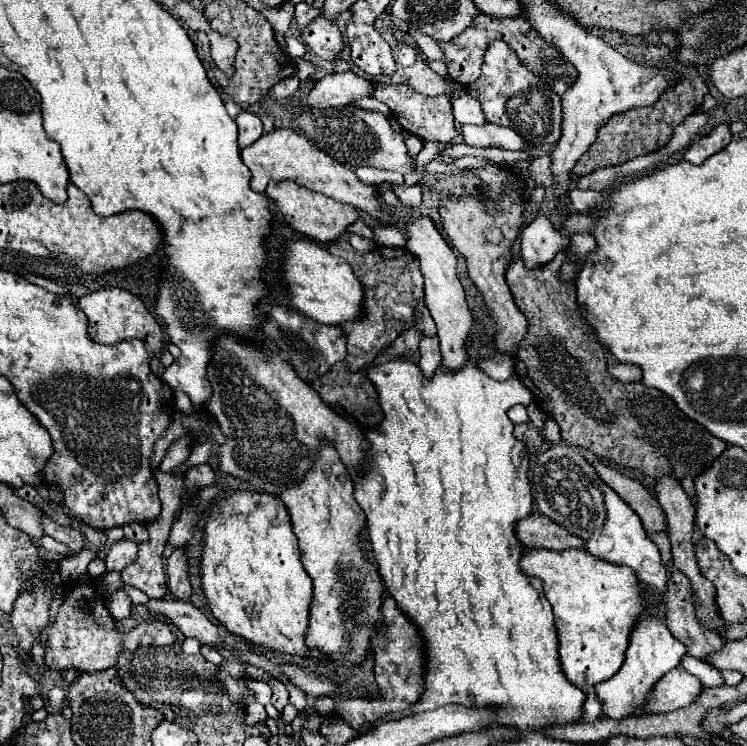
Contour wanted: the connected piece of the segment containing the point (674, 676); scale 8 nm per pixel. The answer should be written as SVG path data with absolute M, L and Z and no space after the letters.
M675 667L665 673L649 693L649 699L643 703L641 711L645 713L667 713L681 707L687 707L701 691L697 677L689 675L683 667Z

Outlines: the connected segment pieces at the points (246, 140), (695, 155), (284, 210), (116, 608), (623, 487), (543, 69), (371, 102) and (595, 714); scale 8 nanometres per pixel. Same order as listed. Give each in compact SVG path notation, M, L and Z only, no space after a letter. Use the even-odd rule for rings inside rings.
M241 111L237 115L237 125L239 125L239 147L247 147L251 143L255 143L261 135L263 135L263 123L257 115Z
M717 125L709 135L701 137L699 141L691 143L691 147L685 151L683 159L693 163L693 165L701 165L705 159L709 159L713 153L721 151L727 143L731 141L731 131L729 125Z
M293 181L269 183L265 195L271 197L271 201L277 205L279 213L285 217L285 221L291 225L291 229L295 229L295 231L299 231L299 233L303 233L303 235L307 235L311 239L317 239L321 243L335 241L359 217L359 213L357 213L357 209L353 205L333 201L331 197L325 197L321 193L313 193L313 191L301 187L301 185L293 183Z
M123 589L115 591L115 593L109 597L109 603L107 603L111 615L113 615L117 621L123 621L123 619L131 617L131 605L133 605L133 603L131 603L131 597L129 597Z
M593 461L591 463L597 471L597 475L615 491L619 493L619 497L631 507L635 509L635 513L641 517L643 527L647 533L655 533L655 531L665 531L667 523L665 523L665 513L659 507L657 499L653 495L649 495L649 491L635 479L625 477L617 467L613 467L611 463L603 463L603 461Z
M479 13L475 19L473 19L473 25L467 27L461 35L457 35L453 41L449 43L439 43L441 49L445 51L445 57L449 61L447 69L449 69L449 75L451 79L455 79L457 83L461 85L469 85L473 83L479 75L481 75L481 63L483 63L483 53L487 49L487 43L493 41L493 39L505 39L511 49L517 53L519 61L533 73L533 75L539 75L543 77L543 81L547 81L553 91L557 95L563 95L565 89L575 81L575 69L557 53L555 47L547 45L539 35L537 31L525 21L525 19L495 19L491 15L485 15L485 13Z
M365 97L365 99L357 99L357 101L353 101L351 105L355 105L355 107L361 107L363 111L377 111L377 113L385 115L387 119L391 119L391 117L393 117L393 113L389 111L389 107L387 107L385 103L381 103L381 101L377 101L377 99L373 99L373 97Z
M589 693L585 697L583 703L583 711L581 711L581 723L589 723L589 721L597 721L599 717L603 717L603 703L595 697L595 693Z

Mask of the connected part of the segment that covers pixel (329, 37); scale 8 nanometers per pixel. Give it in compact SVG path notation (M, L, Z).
M323 15L313 19L303 29L303 41L311 47L311 51L325 59L325 61L337 61L343 51L343 35L337 29L335 23L327 21Z

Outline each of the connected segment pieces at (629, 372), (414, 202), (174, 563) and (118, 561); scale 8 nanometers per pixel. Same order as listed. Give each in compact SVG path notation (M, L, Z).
M613 353L611 357L607 357L607 371L625 383L641 379L641 367L631 365L631 363L621 363L617 357L613 357Z
M393 185L393 191L403 205L407 205L407 207L419 207L421 205L421 187L419 185L413 185L413 187Z
M175 549L173 555L167 559L167 585L169 591L181 601L189 601L191 597L191 583L187 571L189 565L185 557L185 549Z
M121 539L111 547L111 551L107 555L107 569L121 571L123 567L127 567L129 563L135 561L135 555L137 555L137 543Z

